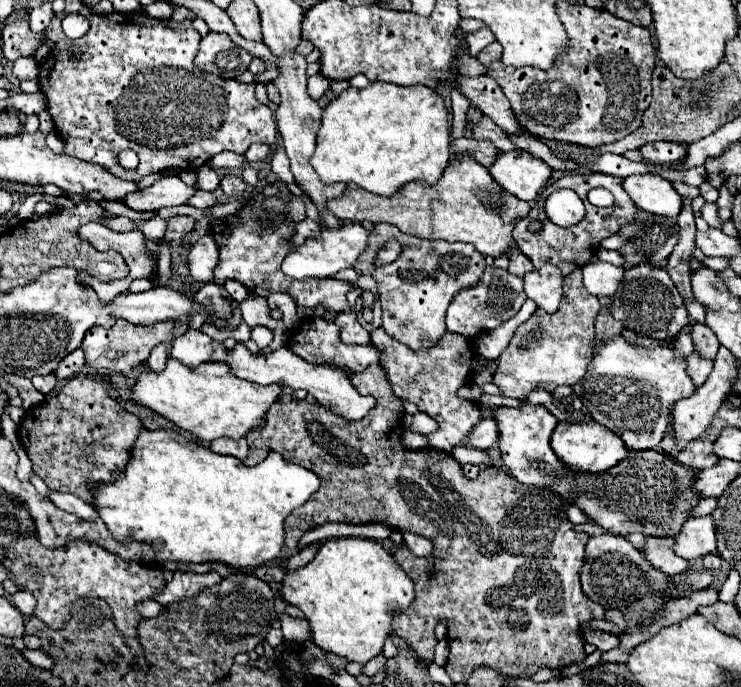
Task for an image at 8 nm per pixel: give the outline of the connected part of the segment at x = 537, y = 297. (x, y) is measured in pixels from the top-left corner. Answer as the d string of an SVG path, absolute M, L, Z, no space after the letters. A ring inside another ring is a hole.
M545 264L541 270L533 270L523 276L525 294L545 312L557 312L563 302L563 274L559 268Z

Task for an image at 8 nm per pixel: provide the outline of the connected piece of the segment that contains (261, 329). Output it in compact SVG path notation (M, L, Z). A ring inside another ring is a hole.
M255 326L255 328L251 330L251 340L255 340L259 348L267 348L267 346L271 344L271 340L273 340L273 334L271 334L271 330L265 328L265 326Z

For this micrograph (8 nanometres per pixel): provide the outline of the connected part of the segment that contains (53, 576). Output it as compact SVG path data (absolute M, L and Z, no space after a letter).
M19 538L11 542L11 546L5 548L7 558L3 566L11 570L11 580L19 586L19 590L31 592L37 600L35 616L43 620L49 628L63 628L69 620L71 604L79 596L89 598L103 598L113 610L113 618L121 634L125 636L127 646L131 652L135 652L135 658L139 660L139 666L143 670L149 670L149 664L145 660L137 628L143 620L143 616L137 610L137 604L147 598L155 598L165 588L163 572L157 566L143 566L139 562L123 560L103 548L99 548L93 542L73 542L67 548L59 550L47 550L39 544L37 538Z

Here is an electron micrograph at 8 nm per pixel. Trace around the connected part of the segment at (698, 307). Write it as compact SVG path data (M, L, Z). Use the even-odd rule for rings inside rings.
M689 300L685 302L685 308L689 312L689 320L697 322L697 324L705 324L705 316L707 316L707 308L703 308L703 304L699 304L699 300Z

